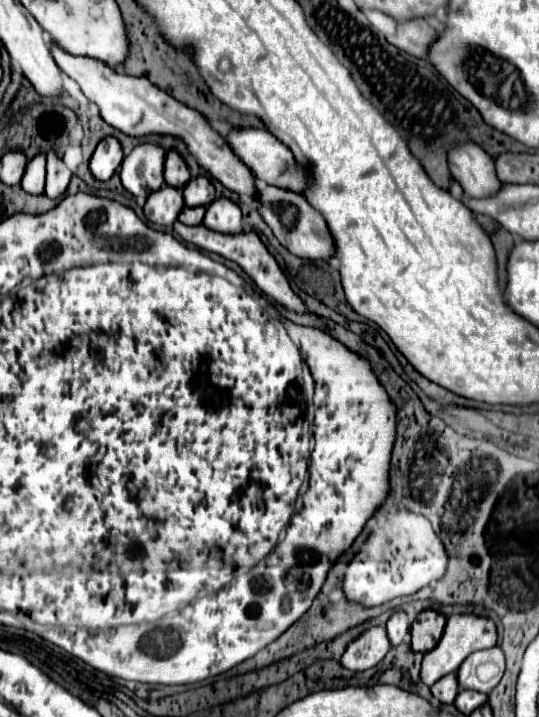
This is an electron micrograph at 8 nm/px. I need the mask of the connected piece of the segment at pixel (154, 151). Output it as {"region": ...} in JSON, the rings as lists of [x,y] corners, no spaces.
{"region":[[[137,145],[121,163],[121,183],[123,187],[133,195],[133,197],[149,197],[153,191],[157,191],[165,181],[163,181],[163,161],[165,161],[165,151],[157,145]]]}

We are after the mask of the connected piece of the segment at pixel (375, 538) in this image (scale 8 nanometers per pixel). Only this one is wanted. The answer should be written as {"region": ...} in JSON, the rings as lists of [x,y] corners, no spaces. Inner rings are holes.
{"region":[[[395,507],[385,523],[371,531],[369,539],[347,565],[341,581],[341,591],[349,603],[361,603],[363,607],[371,609],[397,597],[413,595],[427,587],[431,581],[443,579],[447,573],[447,563],[447,549],[439,535],[433,531],[429,519],[421,513]]]}

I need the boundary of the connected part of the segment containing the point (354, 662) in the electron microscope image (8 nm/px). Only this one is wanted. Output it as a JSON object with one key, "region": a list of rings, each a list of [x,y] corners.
{"region":[[[371,627],[355,639],[341,657],[341,665],[349,671],[367,671],[375,667],[391,649],[385,627]]]}

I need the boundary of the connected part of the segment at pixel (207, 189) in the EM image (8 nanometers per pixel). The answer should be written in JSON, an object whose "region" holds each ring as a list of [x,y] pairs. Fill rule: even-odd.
{"region":[[[207,177],[191,179],[183,189],[183,199],[187,207],[209,207],[215,201],[215,187]]]}

